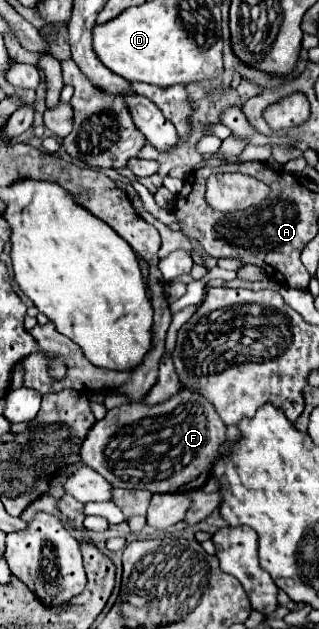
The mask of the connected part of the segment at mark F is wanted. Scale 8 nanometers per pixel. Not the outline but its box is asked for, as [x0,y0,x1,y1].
[81,387,225,493]

